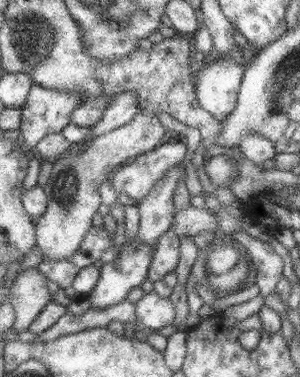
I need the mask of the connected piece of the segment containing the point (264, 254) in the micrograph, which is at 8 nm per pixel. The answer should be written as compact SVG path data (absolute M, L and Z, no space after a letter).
M242 230L232 232L228 237L246 250L251 268L254 270L254 284L260 290L260 297L264 298L275 292L275 287L282 277L283 261L272 247L259 239L253 239Z

